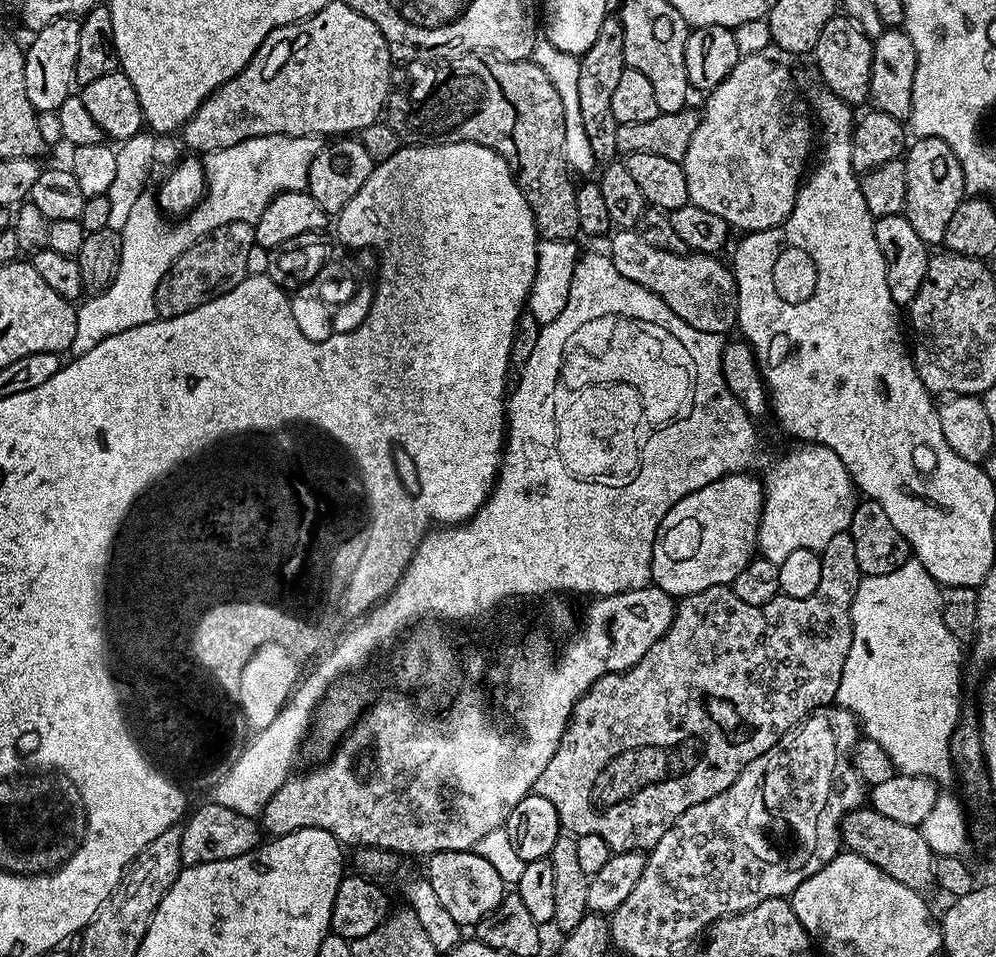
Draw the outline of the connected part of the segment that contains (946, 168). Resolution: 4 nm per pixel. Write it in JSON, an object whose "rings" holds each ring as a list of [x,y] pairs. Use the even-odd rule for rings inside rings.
{"rings":[[[921,136],[913,139],[907,145],[906,155],[903,157],[906,166],[906,207],[903,216],[908,219],[910,226],[922,242],[929,246],[943,245],[946,238],[946,226],[954,210],[966,198],[964,191],[964,171],[954,158],[954,150],[942,142],[942,138]]]}

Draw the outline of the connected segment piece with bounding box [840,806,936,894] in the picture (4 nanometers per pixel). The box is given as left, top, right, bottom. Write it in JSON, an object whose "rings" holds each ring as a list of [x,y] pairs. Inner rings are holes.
{"rings":[[[861,806],[844,815],[840,824],[840,838],[847,851],[866,858],[878,870],[890,874],[894,882],[902,882],[910,890],[924,894],[927,888],[933,887],[936,879],[936,856],[930,850],[926,838],[922,838],[919,828],[906,826],[886,814],[878,814],[870,806]]]}

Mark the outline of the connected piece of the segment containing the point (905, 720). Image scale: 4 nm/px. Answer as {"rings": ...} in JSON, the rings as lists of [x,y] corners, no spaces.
{"rings":[[[909,558],[902,567],[885,576],[864,576],[861,579],[852,603],[850,654],[846,654],[846,666],[842,666],[842,678],[838,682],[835,703],[839,707],[848,709],[856,717],[857,721],[862,725],[863,735],[867,739],[878,742],[878,746],[882,746],[882,750],[886,750],[886,754],[890,754],[890,762],[897,773],[905,776],[926,776],[944,785],[952,780],[952,768],[954,772],[952,735],[956,725],[960,723],[962,715],[962,709],[960,709],[962,644],[961,641],[954,638],[954,634],[950,634],[950,630],[946,630],[946,622],[942,622],[942,610],[940,609],[941,591],[941,585],[937,584],[934,578],[930,578],[930,574],[926,574],[926,570],[915,558]]]}

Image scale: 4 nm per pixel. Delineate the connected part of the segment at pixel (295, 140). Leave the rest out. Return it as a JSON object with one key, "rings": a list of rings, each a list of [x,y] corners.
{"rings":[[[259,136],[250,138],[246,142],[238,142],[238,146],[230,146],[226,150],[207,153],[203,157],[204,165],[204,196],[200,203],[187,213],[186,218],[177,219],[176,224],[167,224],[160,215],[162,209],[157,197],[145,194],[134,202],[130,215],[126,217],[126,226],[119,232],[121,236],[121,258],[118,262],[116,277],[109,283],[104,292],[89,295],[76,308],[76,333],[70,349],[73,357],[86,354],[86,350],[94,350],[98,342],[110,338],[114,334],[122,334],[122,330],[130,330],[134,326],[149,324],[157,319],[156,291],[158,282],[170,270],[170,266],[183,252],[190,250],[190,246],[201,236],[210,234],[217,226],[226,222],[246,222],[255,225],[256,220],[266,210],[266,206],[279,192],[303,192],[308,186],[310,162],[319,154],[322,140],[319,136]]]}

